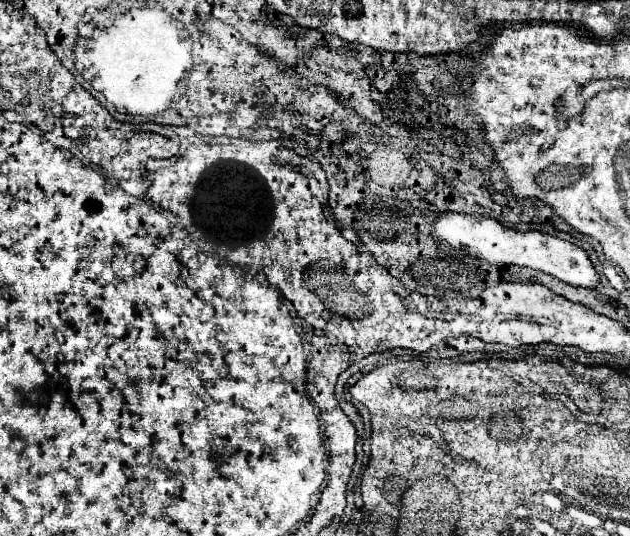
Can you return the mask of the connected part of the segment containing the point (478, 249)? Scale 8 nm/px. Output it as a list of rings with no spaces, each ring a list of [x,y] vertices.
[[[455,211],[447,213],[437,213],[435,215],[435,225],[431,229],[431,235],[437,239],[447,241],[455,249],[467,251],[471,257],[491,263],[491,265],[521,265],[521,267],[531,267],[537,271],[543,271],[547,275],[553,275],[569,285],[577,287],[597,287],[599,275],[595,273],[587,253],[579,249],[577,245],[557,239],[553,235],[545,235],[539,231],[515,231],[503,227],[499,221],[491,217],[481,217],[473,219],[471,215],[461,215]]]

